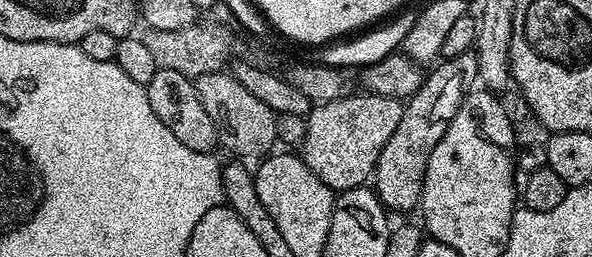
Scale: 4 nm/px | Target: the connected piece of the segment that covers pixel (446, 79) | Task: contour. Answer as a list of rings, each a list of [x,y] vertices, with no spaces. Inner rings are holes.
[[[473,51],[444,58],[433,68],[424,74],[419,91],[415,91],[415,95],[404,102],[403,119],[399,119],[395,135],[387,139],[387,147],[383,147],[371,178],[377,197],[386,210],[392,212],[394,209],[397,213],[405,213],[408,209],[418,208],[427,171],[427,159],[431,159],[435,143],[443,139],[451,119],[455,119],[455,111],[459,111],[462,101],[465,100],[465,81],[478,80],[477,54]],[[437,67],[438,69],[433,69]]]

